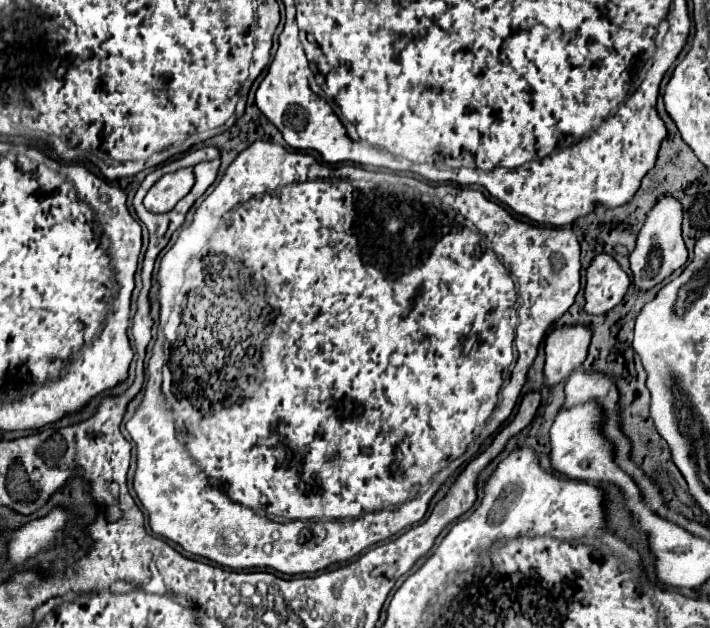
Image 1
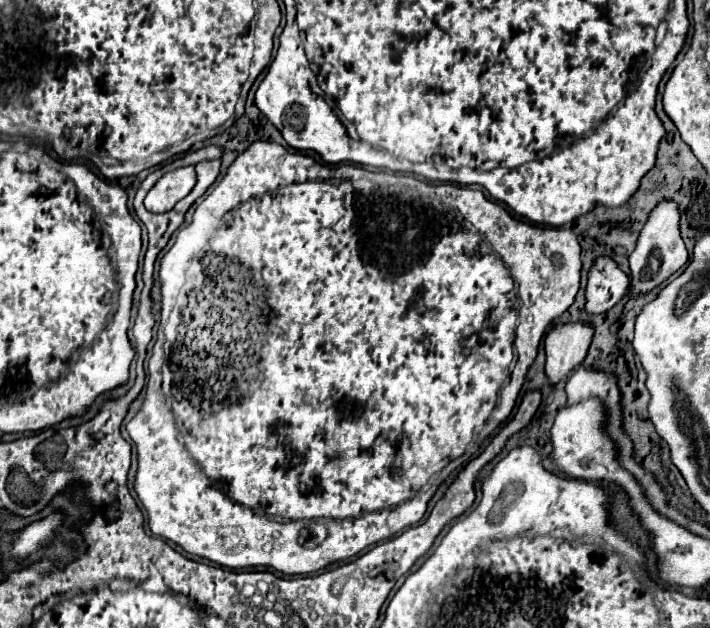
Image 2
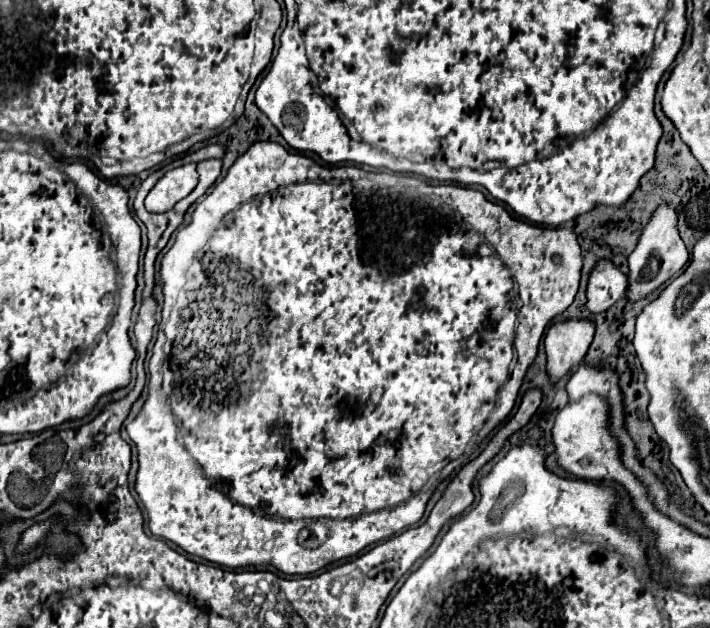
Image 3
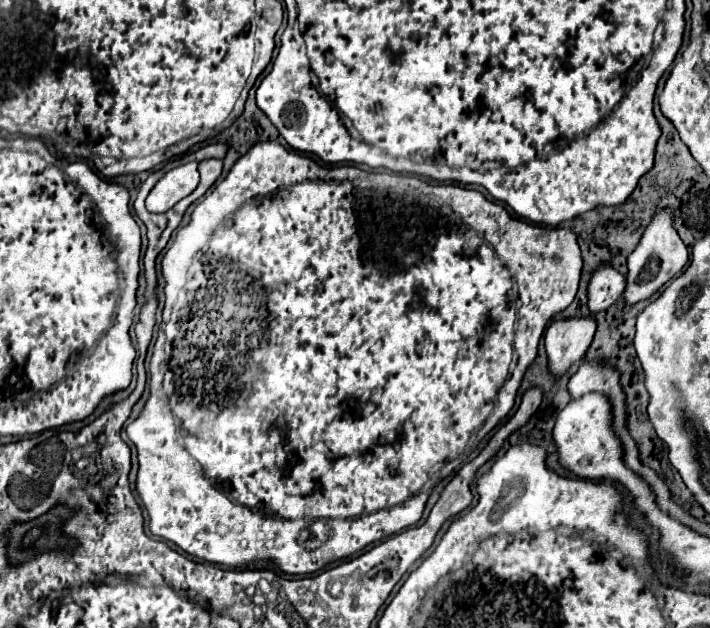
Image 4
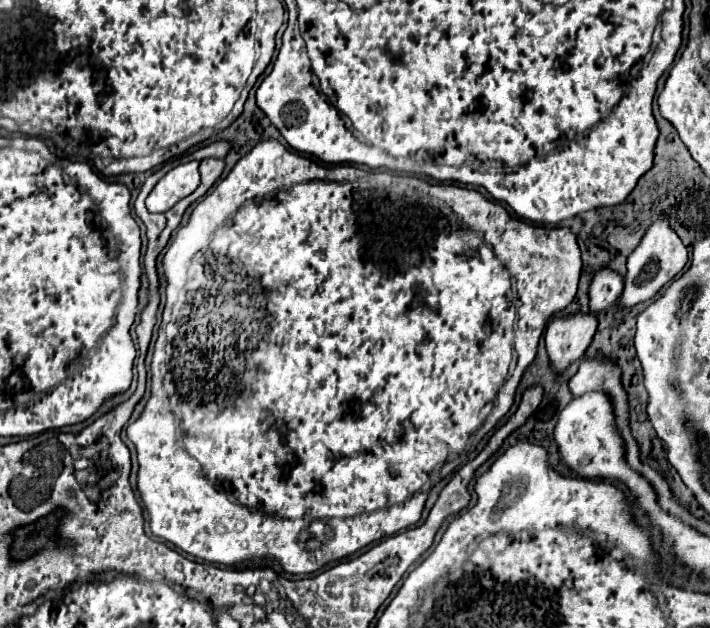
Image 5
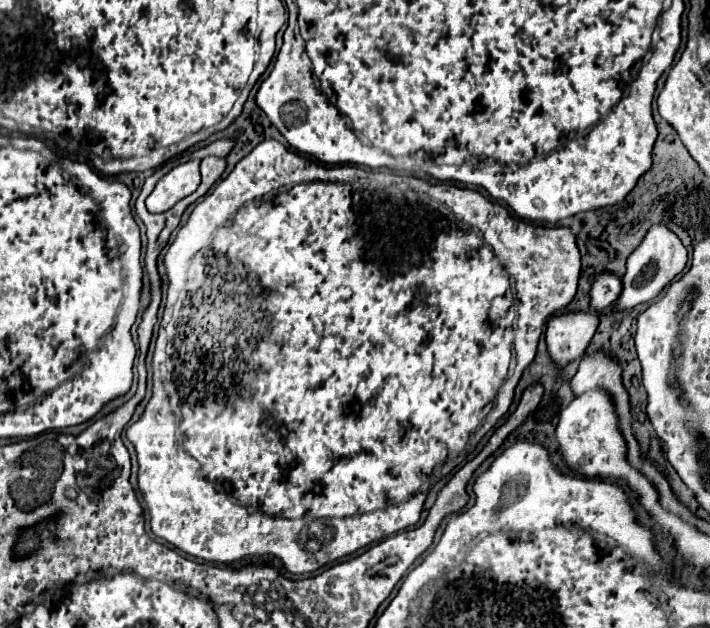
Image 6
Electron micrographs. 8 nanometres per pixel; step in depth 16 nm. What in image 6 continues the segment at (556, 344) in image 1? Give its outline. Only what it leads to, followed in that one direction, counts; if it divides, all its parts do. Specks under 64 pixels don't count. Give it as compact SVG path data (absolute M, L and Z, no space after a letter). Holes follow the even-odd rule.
M592 310L552 318L546 328L546 346L556 368L582 358L596 328L598 312Z

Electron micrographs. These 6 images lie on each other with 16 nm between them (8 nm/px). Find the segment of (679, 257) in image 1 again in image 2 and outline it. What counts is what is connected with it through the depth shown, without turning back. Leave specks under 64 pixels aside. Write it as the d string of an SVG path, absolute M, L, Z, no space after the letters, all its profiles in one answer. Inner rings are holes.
M662 200L648 216L640 236L636 250L630 254L630 284L634 294L648 292L662 284L668 276L672 276L678 268L682 268L688 260L688 250L684 246L684 240L680 236L680 206L674 200Z

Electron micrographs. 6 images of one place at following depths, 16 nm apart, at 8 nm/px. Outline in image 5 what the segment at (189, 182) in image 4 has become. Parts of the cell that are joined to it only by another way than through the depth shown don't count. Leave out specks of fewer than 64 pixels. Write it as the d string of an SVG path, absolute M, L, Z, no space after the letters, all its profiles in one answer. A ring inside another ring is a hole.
M196 160L172 168L148 194L146 198L148 212L168 212L176 202L192 194L198 182L200 182L200 174Z

